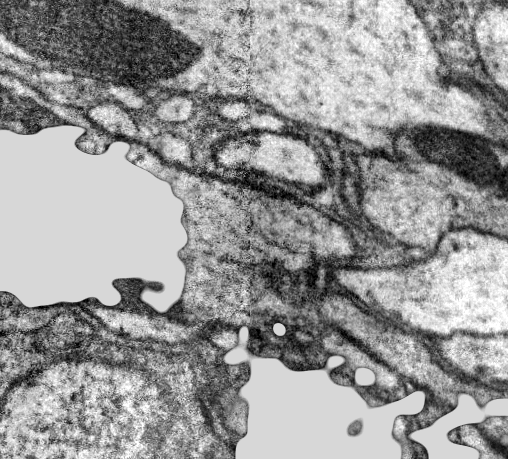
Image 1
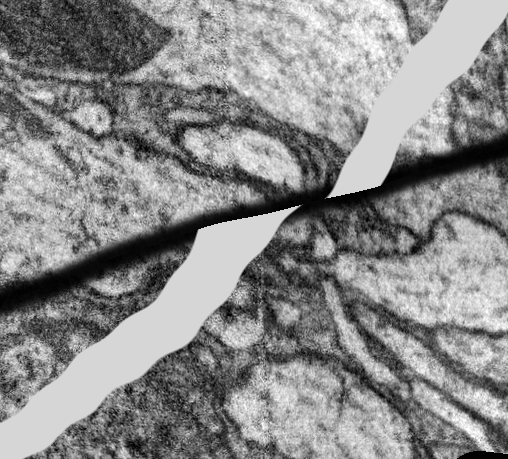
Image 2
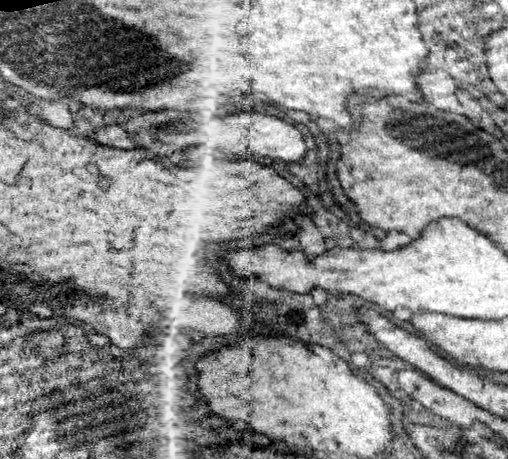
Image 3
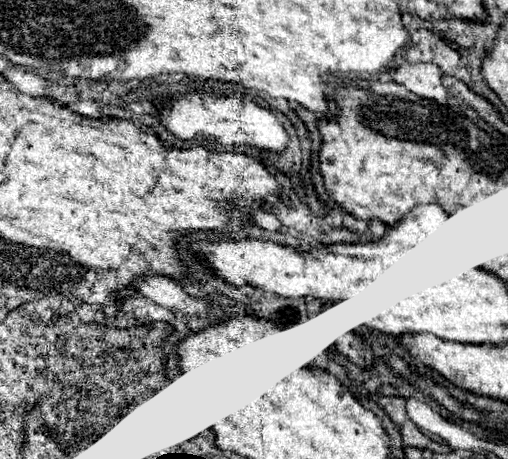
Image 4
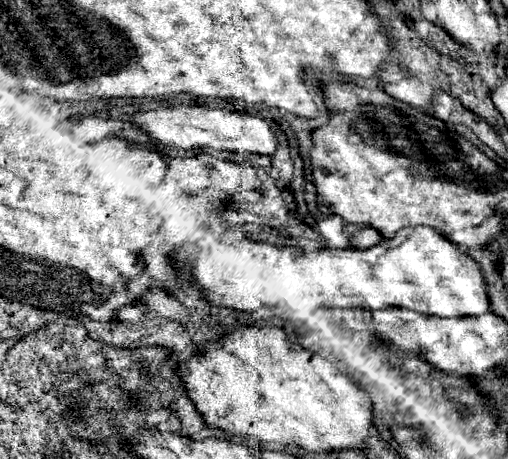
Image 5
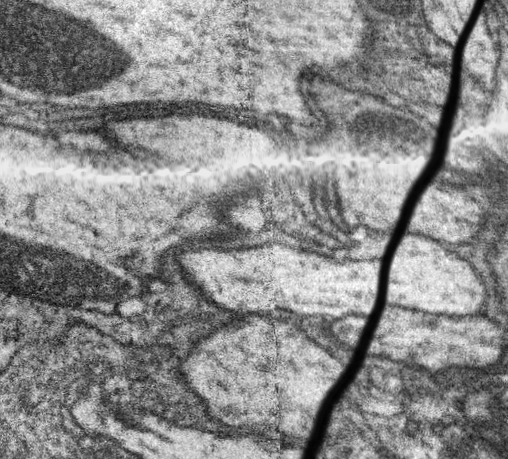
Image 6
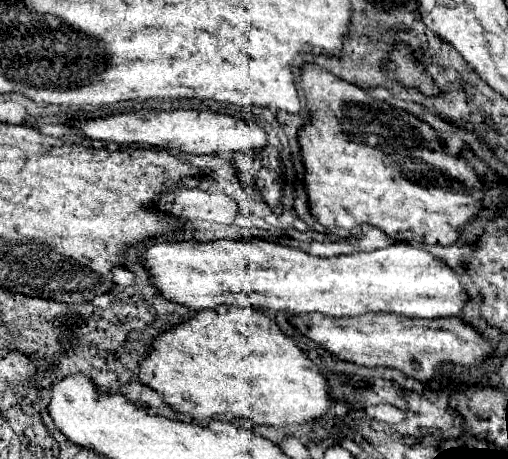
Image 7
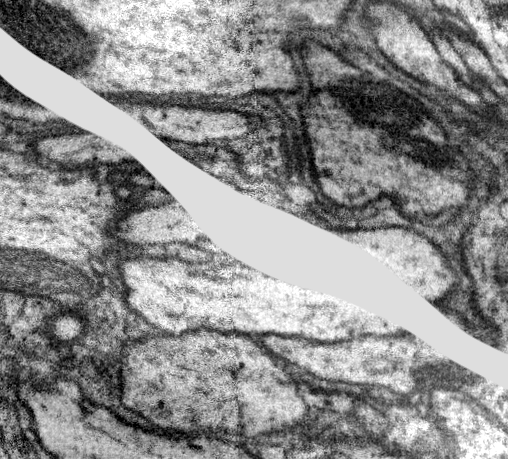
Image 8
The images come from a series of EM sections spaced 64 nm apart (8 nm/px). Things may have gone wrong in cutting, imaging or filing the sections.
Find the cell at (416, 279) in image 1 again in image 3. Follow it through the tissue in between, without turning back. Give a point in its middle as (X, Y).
(452, 269)

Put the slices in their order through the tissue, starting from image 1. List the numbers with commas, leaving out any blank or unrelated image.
1, 2, 3, 4, 5, 6, 7, 8

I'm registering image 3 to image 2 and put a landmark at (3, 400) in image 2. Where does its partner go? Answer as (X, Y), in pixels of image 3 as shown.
(26, 454)

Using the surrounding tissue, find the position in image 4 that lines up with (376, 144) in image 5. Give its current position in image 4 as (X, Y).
(373, 128)

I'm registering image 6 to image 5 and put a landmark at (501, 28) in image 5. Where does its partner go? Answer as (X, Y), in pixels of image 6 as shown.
(488, 31)

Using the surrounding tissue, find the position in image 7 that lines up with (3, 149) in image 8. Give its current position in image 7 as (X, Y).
(17, 128)

